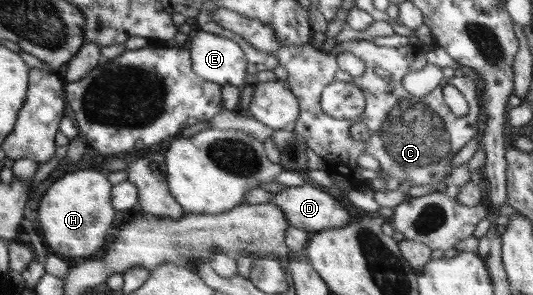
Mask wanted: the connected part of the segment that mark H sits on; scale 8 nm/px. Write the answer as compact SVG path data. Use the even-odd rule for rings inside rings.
M77 170L67 173L55 181L45 191L39 204L39 220L42 224L44 240L55 254L67 258L67 248L71 248L71 258L80 261L91 258L97 250L103 250L105 236L115 220L111 194L114 186L97 170Z

